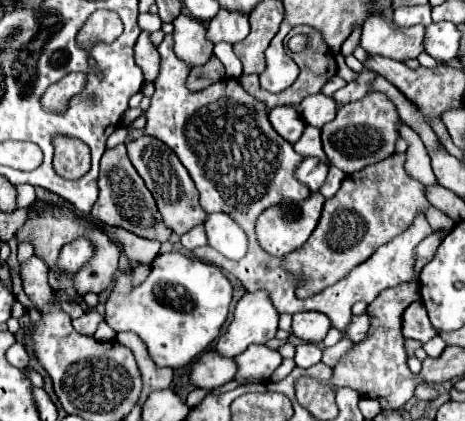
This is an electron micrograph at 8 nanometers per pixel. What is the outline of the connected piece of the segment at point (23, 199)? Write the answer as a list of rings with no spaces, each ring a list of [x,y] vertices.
[[[28,183],[26,185],[16,185],[16,189],[18,189],[18,207],[20,209],[28,207],[36,199],[32,185],[28,185]]]

